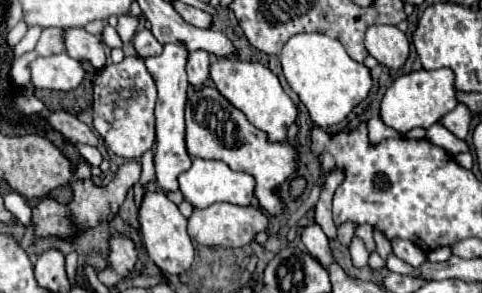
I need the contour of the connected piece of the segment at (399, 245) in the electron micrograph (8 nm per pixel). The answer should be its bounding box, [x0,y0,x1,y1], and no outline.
[391,239,425,269]

